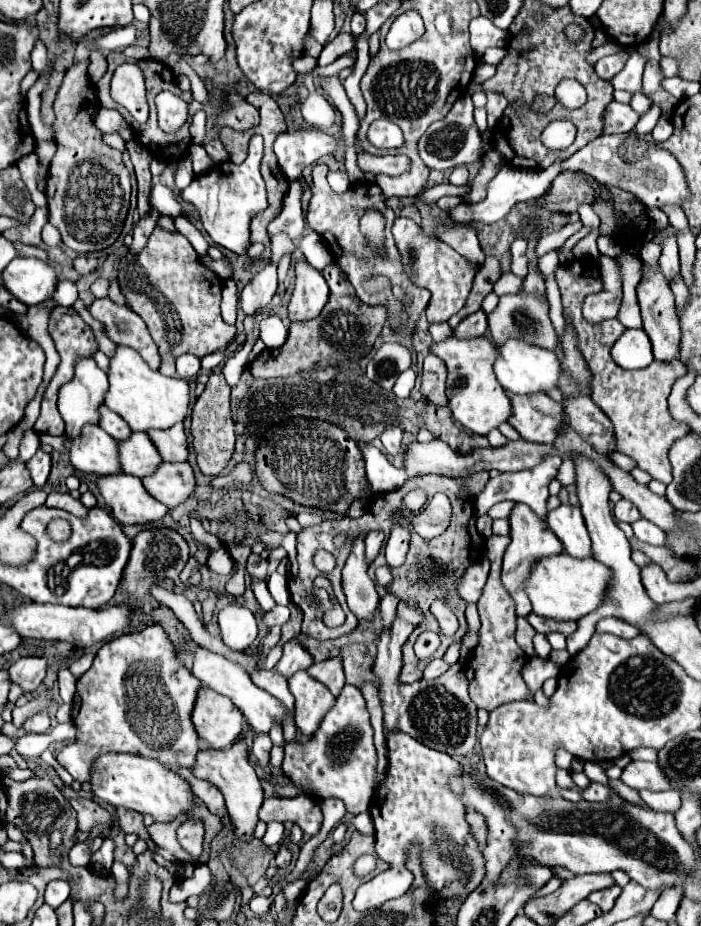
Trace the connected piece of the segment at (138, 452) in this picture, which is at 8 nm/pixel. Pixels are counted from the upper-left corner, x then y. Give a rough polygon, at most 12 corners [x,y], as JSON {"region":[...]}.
{"region":[[146,433],[120,441],[124,473],[148,477],[164,463]]}

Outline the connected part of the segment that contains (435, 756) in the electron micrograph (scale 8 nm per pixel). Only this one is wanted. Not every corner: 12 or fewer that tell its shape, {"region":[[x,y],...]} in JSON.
{"region":[[408,733],[384,737],[370,803],[378,859],[422,845],[444,901],[482,883],[460,797],[460,763]]}

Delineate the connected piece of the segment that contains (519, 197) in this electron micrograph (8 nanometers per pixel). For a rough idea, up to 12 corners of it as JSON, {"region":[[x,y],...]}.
{"region":[[504,165],[482,203],[452,209],[454,223],[496,223],[542,197],[558,173]]}

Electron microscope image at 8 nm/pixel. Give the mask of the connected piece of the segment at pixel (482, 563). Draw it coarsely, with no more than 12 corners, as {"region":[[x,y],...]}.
{"region":[[486,557],[466,569],[458,595],[474,603],[484,589],[490,561]]}

